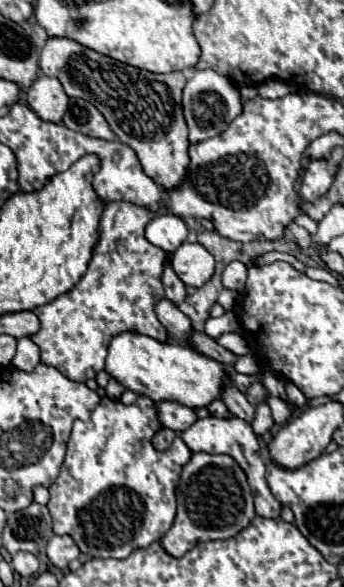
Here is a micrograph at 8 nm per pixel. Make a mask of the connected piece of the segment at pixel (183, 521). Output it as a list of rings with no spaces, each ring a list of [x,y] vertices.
[[[193,453],[191,461],[183,467],[177,487],[177,515],[171,529],[161,539],[163,549],[181,557],[199,541],[231,539],[241,533],[255,517],[253,493],[247,483],[245,471],[229,455]]]

